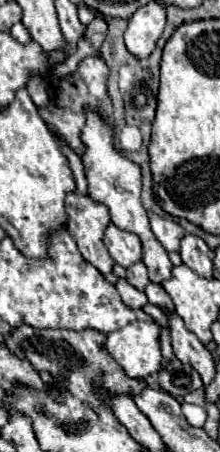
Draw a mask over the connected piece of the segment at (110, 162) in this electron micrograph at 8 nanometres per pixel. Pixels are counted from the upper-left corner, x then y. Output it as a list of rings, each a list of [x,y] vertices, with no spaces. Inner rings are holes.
[[[88,112],[86,116],[86,126],[82,128],[82,142],[86,144],[86,154],[82,156],[84,170],[86,170],[86,180],[88,180],[88,194],[94,202],[104,204],[110,210],[112,224],[118,226],[120,230],[132,232],[140,238],[142,250],[144,250],[144,264],[148,268],[150,282],[162,284],[164,280],[170,278],[172,272],[172,262],[162,248],[162,244],[154,238],[150,230],[150,222],[146,216],[144,206],[140,204],[140,190],[142,190],[142,176],[140,176],[140,166],[134,164],[132,160],[124,158],[114,146],[112,146],[112,122],[110,118],[102,118],[96,112]]]

